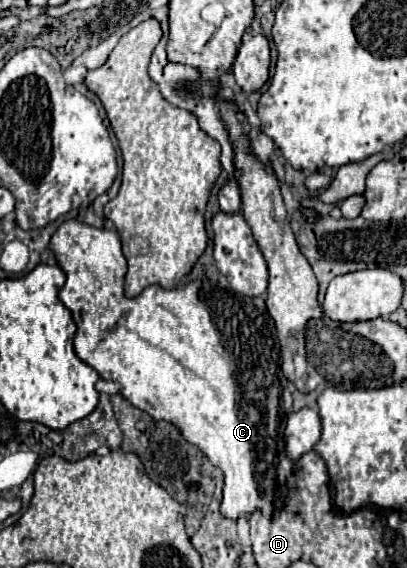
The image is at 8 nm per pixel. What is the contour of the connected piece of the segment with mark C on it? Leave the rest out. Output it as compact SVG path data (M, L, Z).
M66 220L56 230L50 250L66 274L60 300L72 312L78 326L74 336L78 358L92 366L100 378L116 380L130 404L142 408L154 420L174 424L184 440L200 448L222 470L224 498L220 512L224 518L250 518L256 510L272 518L282 510L288 494L286 482L298 472L296 462L284 454L284 428L292 412L292 394L280 370L280 344L264 298L240 296L208 278L190 280L186 286L172 290L150 286L144 294L128 298L124 294L127 260L118 234L78 220Z

